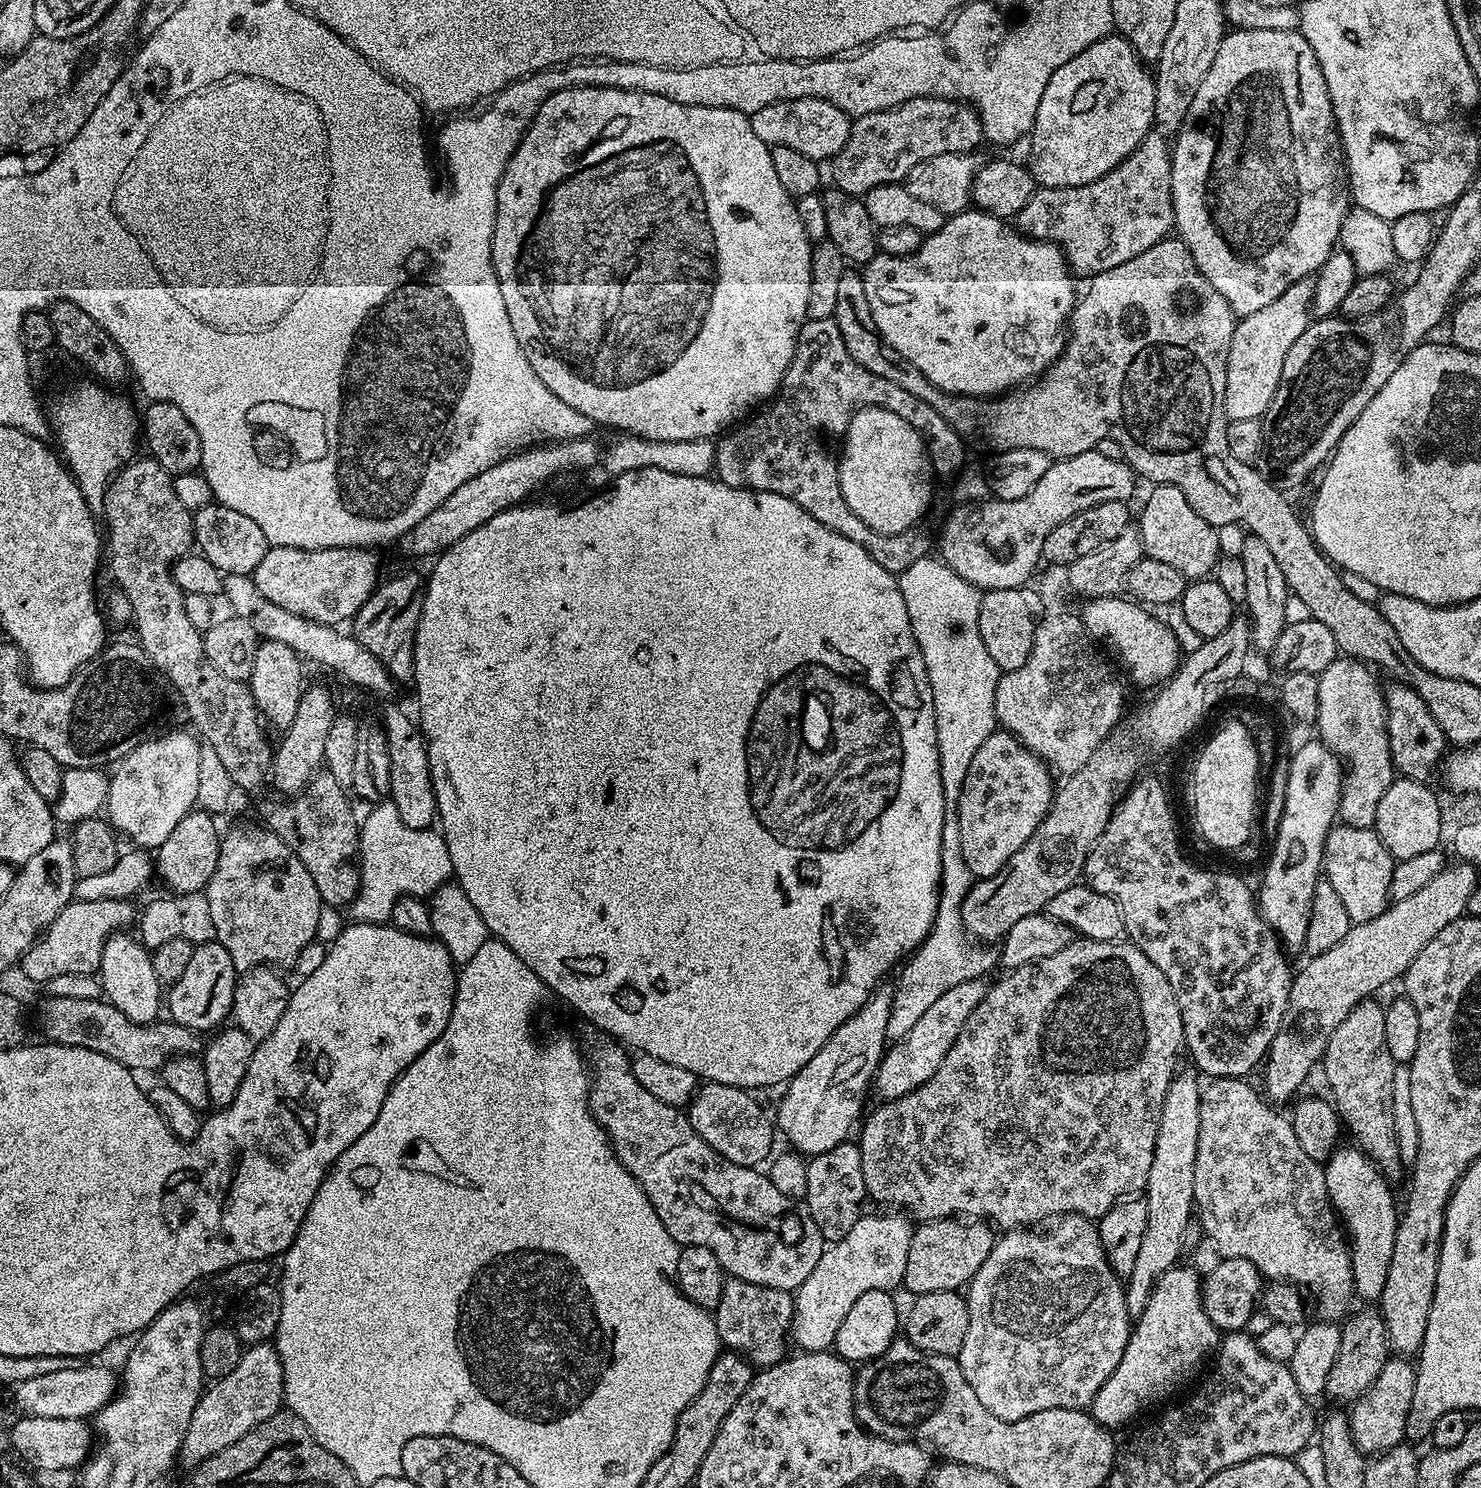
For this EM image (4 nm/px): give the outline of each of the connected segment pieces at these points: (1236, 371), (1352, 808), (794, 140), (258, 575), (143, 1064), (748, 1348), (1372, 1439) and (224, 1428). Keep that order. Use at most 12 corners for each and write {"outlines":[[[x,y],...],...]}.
{"outlines":[[[1311,279],[1237,319],[1224,413],[1259,421],[1310,323]],[[1319,673],[1319,739],[1346,765],[1338,816],[1375,825],[1394,779],[1382,684]],[[822,98],[774,102],[751,113],[769,148],[831,161],[852,120]],[[269,547],[254,586],[333,626],[378,587],[366,548]],[[50,997],[54,1044],[106,1054],[137,1073],[201,1051],[171,1022],[139,1024],[107,999]],[[728,1276],[720,1343],[757,1369],[785,1359],[792,1292]],[[1389,1358],[1351,1405],[1365,1454],[1405,1439],[1416,1370]],[[271,1343],[200,1394],[178,1457],[194,1470],[284,1404]]]}

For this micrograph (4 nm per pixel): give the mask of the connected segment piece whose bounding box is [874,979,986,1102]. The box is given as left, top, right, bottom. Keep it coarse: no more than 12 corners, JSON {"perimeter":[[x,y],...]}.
{"perimeter":[[958,982],[885,1051],[874,1092],[902,1098],[934,1078],[984,1000]]}

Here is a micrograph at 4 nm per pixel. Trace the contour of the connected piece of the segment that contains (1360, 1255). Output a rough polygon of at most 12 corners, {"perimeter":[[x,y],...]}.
{"perimeter":[[1359,1147],[1323,1165],[1352,1253],[1352,1287],[1379,1301],[1398,1200]]}

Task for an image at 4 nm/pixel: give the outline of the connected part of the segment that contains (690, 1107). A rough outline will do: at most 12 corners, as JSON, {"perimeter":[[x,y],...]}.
{"perimeter":[[704,1082],[686,1115],[743,1168],[773,1155],[769,1113],[742,1088]]}

